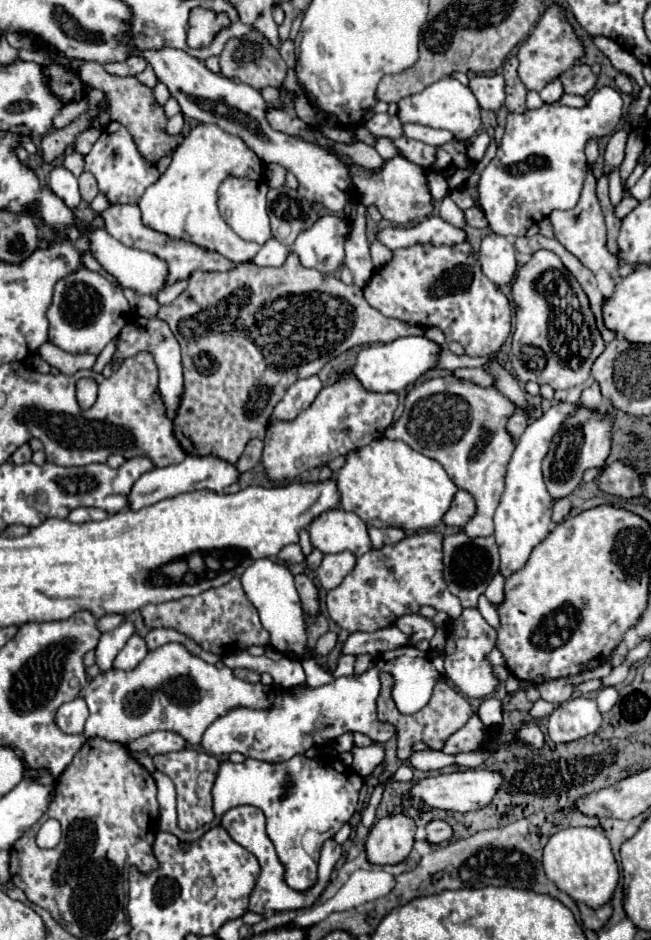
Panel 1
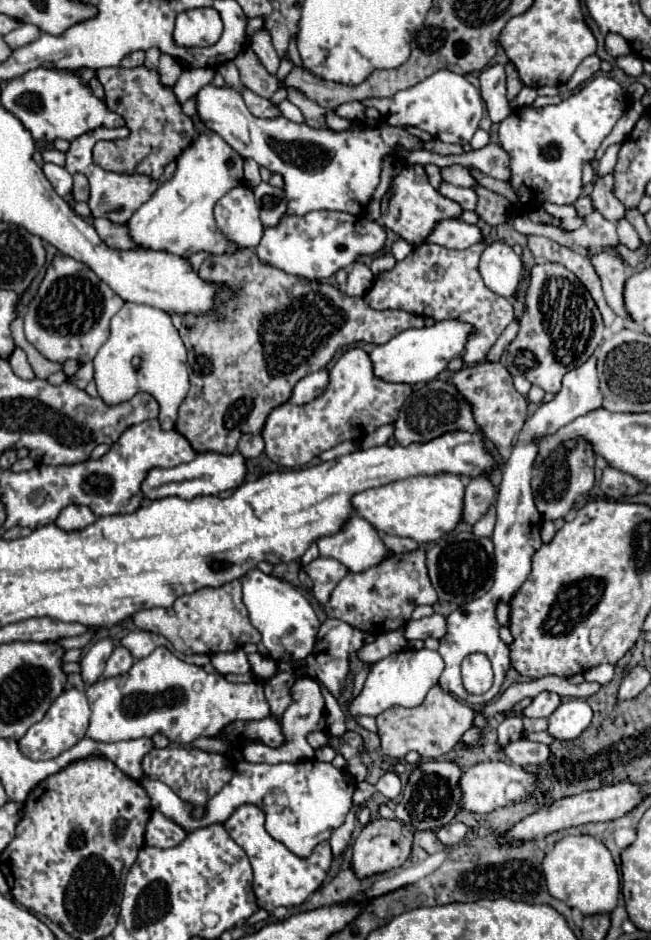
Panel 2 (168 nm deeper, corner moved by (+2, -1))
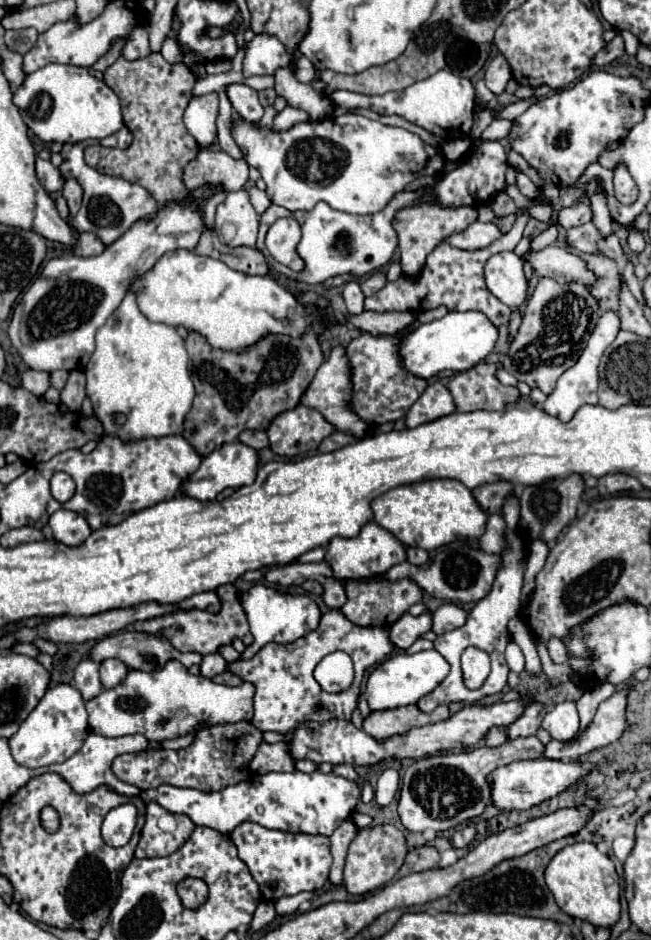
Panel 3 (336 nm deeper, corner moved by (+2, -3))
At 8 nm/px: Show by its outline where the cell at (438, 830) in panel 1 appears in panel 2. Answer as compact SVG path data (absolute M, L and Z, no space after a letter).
M448 823L444 827L440 827L436 831L436 837L446 845L446 847L452 847L452 845L458 845L462 843L462 839L466 837L466 825L464 823Z

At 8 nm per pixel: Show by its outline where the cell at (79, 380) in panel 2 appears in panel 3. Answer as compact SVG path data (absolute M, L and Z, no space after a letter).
M74 369L70 373L70 379L68 379L68 383L60 395L62 395L62 405L66 407L68 413L80 411L80 405L86 397L86 377L82 375L82 371Z

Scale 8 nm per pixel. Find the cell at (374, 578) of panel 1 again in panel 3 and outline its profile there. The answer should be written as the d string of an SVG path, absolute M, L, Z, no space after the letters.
M400 579L398 583L390 581L348 581L346 583L348 601L342 607L342 613L360 627L388 627L390 623L398 621L414 603L422 601L422 589L410 581Z

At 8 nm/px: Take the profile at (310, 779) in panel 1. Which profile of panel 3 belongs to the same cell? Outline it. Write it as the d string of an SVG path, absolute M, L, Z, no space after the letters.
M266 773L250 775L238 785L230 785L216 793L204 793L188 787L160 785L150 791L142 791L140 799L144 803L156 801L168 811L188 815L196 825L210 827L218 833L232 833L240 823L252 821L266 829L290 831L290 833L310 833L310 835L332 835L334 829L352 817L352 811L360 799L360 787L338 775L314 773Z

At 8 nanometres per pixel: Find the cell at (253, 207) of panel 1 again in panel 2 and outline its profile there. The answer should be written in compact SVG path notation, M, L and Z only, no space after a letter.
M240 183L230 189L214 207L214 217L226 239L240 247L254 249L262 239L264 225L252 187Z

